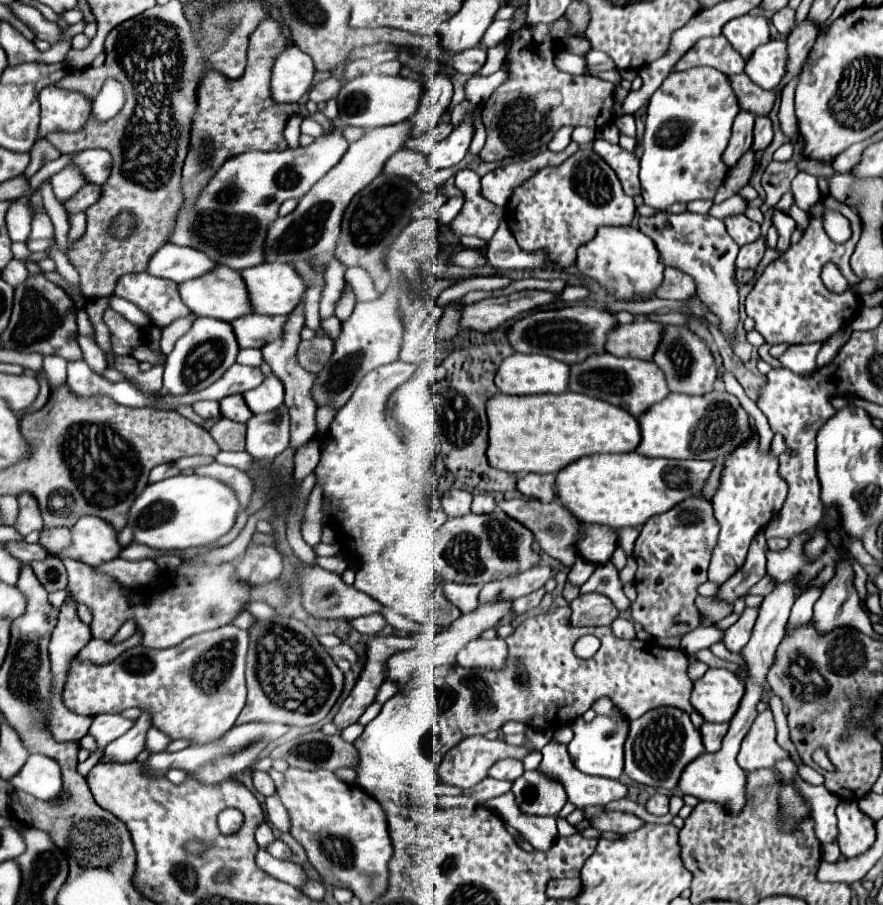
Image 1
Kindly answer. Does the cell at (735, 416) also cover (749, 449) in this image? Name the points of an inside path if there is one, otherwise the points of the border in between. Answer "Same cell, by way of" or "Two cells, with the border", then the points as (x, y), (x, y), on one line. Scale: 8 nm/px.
Two cells, with the border (725, 458), (733, 452), (735, 447), (738, 447), (745, 439), (748, 439), (752, 430), (755, 429)

